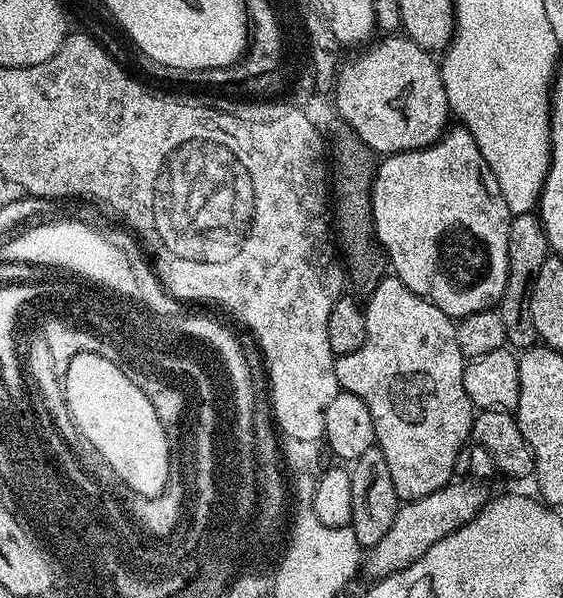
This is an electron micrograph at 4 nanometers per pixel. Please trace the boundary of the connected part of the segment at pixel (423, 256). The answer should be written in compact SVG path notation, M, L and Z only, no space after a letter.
M452 126L430 146L385 155L377 163L372 183L372 217L391 271L414 294L453 318L499 305L508 277L510 213L502 190L498 190L498 178L486 166L468 128Z

